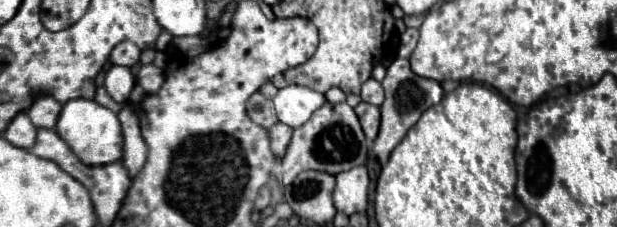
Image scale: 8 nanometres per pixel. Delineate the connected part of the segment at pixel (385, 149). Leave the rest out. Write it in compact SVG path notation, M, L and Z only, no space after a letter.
M395 59L387 67L387 75L383 79L383 89L385 89L385 101L381 105L381 129L379 129L379 135L369 151L369 155L379 159L381 165L389 159L389 155L397 147L397 143L407 135L409 127L413 127L417 123L421 113L427 111L429 107L441 103L441 99L445 95L437 81L423 79L423 77L415 75L409 67L409 59Z

